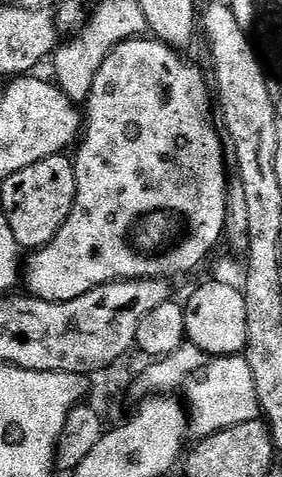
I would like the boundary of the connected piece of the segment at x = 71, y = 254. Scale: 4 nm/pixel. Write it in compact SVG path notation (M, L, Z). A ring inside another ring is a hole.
M138 36L136 38L130 38L128 42L119 44L114 48L112 52L107 56L107 60L103 60L103 68L99 68L99 72L95 76L95 84L91 88L89 93L88 102L83 106L83 133L79 138L79 145L76 147L77 154L73 158L73 167L75 168L75 184L77 185L77 191L75 192L75 204L71 208L71 212L67 216L67 220L63 224L63 228L59 228L59 232L54 236L47 245L42 246L39 250L34 250L28 255L29 263L24 263L23 266L23 286L25 286L30 295L35 298L42 298L48 302L66 302L67 300L75 300L75 296L83 296L87 292L91 292L96 286L105 286L109 282L124 282L131 278L156 278L158 280L173 280L176 274L189 274L192 270L197 270L205 261L209 258L209 253L216 248L217 245L222 245L225 237L224 228L224 213L227 212L227 165L225 162L225 147L223 145L223 138L220 134L217 135L217 130L213 127L213 122L209 119L209 92L211 96L211 86L208 82L205 83L205 74L197 66L192 66L191 63L185 59L184 53L178 52L173 49L172 46L168 46L166 42L159 42L149 36Z

